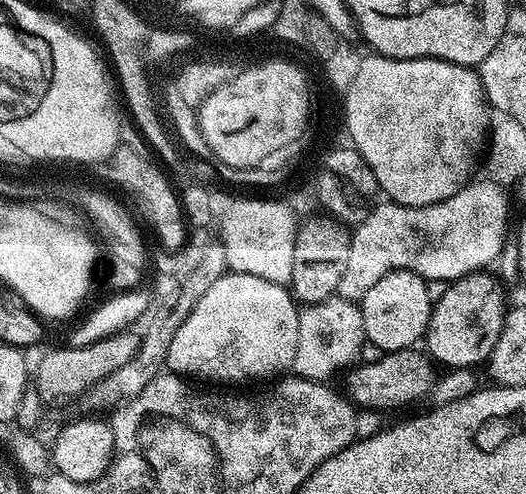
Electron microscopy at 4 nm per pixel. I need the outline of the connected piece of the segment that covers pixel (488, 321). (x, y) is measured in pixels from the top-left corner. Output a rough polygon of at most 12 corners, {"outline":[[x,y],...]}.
{"outline":[[457,278],[433,303],[424,350],[446,368],[485,363],[508,309],[501,284]]}

